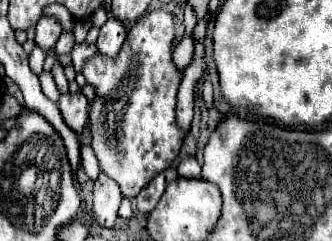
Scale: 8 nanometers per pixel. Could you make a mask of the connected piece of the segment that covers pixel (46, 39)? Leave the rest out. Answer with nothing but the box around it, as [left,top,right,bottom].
[36,16,62,50]

